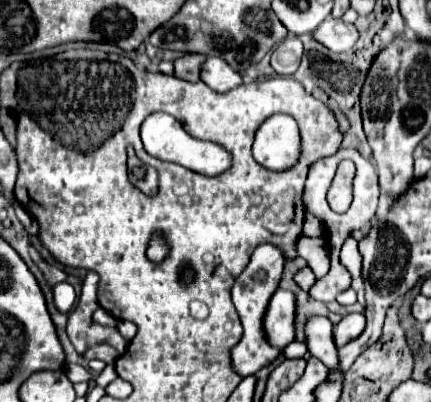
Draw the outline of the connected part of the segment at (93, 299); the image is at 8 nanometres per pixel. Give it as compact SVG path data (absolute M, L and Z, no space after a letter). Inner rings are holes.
M87 272L87 278L83 280L83 292L81 292L79 304L69 314L67 334L79 354L83 354L93 344L109 342L122 355L127 349L128 342L121 336L117 328L107 328L107 326L99 326L99 324L91 322L91 314L99 308L98 283L97 274Z

